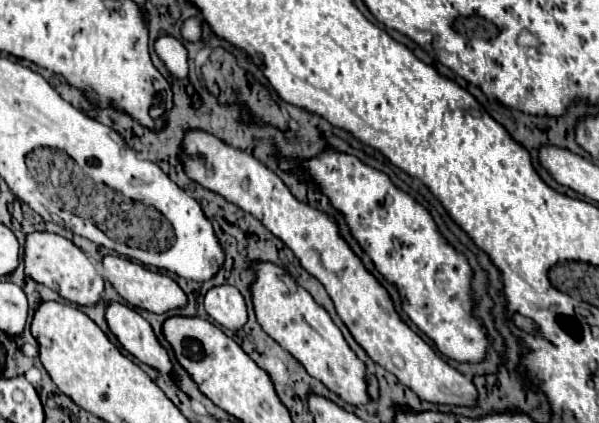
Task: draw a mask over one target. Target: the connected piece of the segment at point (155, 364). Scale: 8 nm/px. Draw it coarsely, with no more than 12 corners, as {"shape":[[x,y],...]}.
{"shape":[[109,303],[107,323],[141,363],[173,377],[153,327],[131,307]]}

